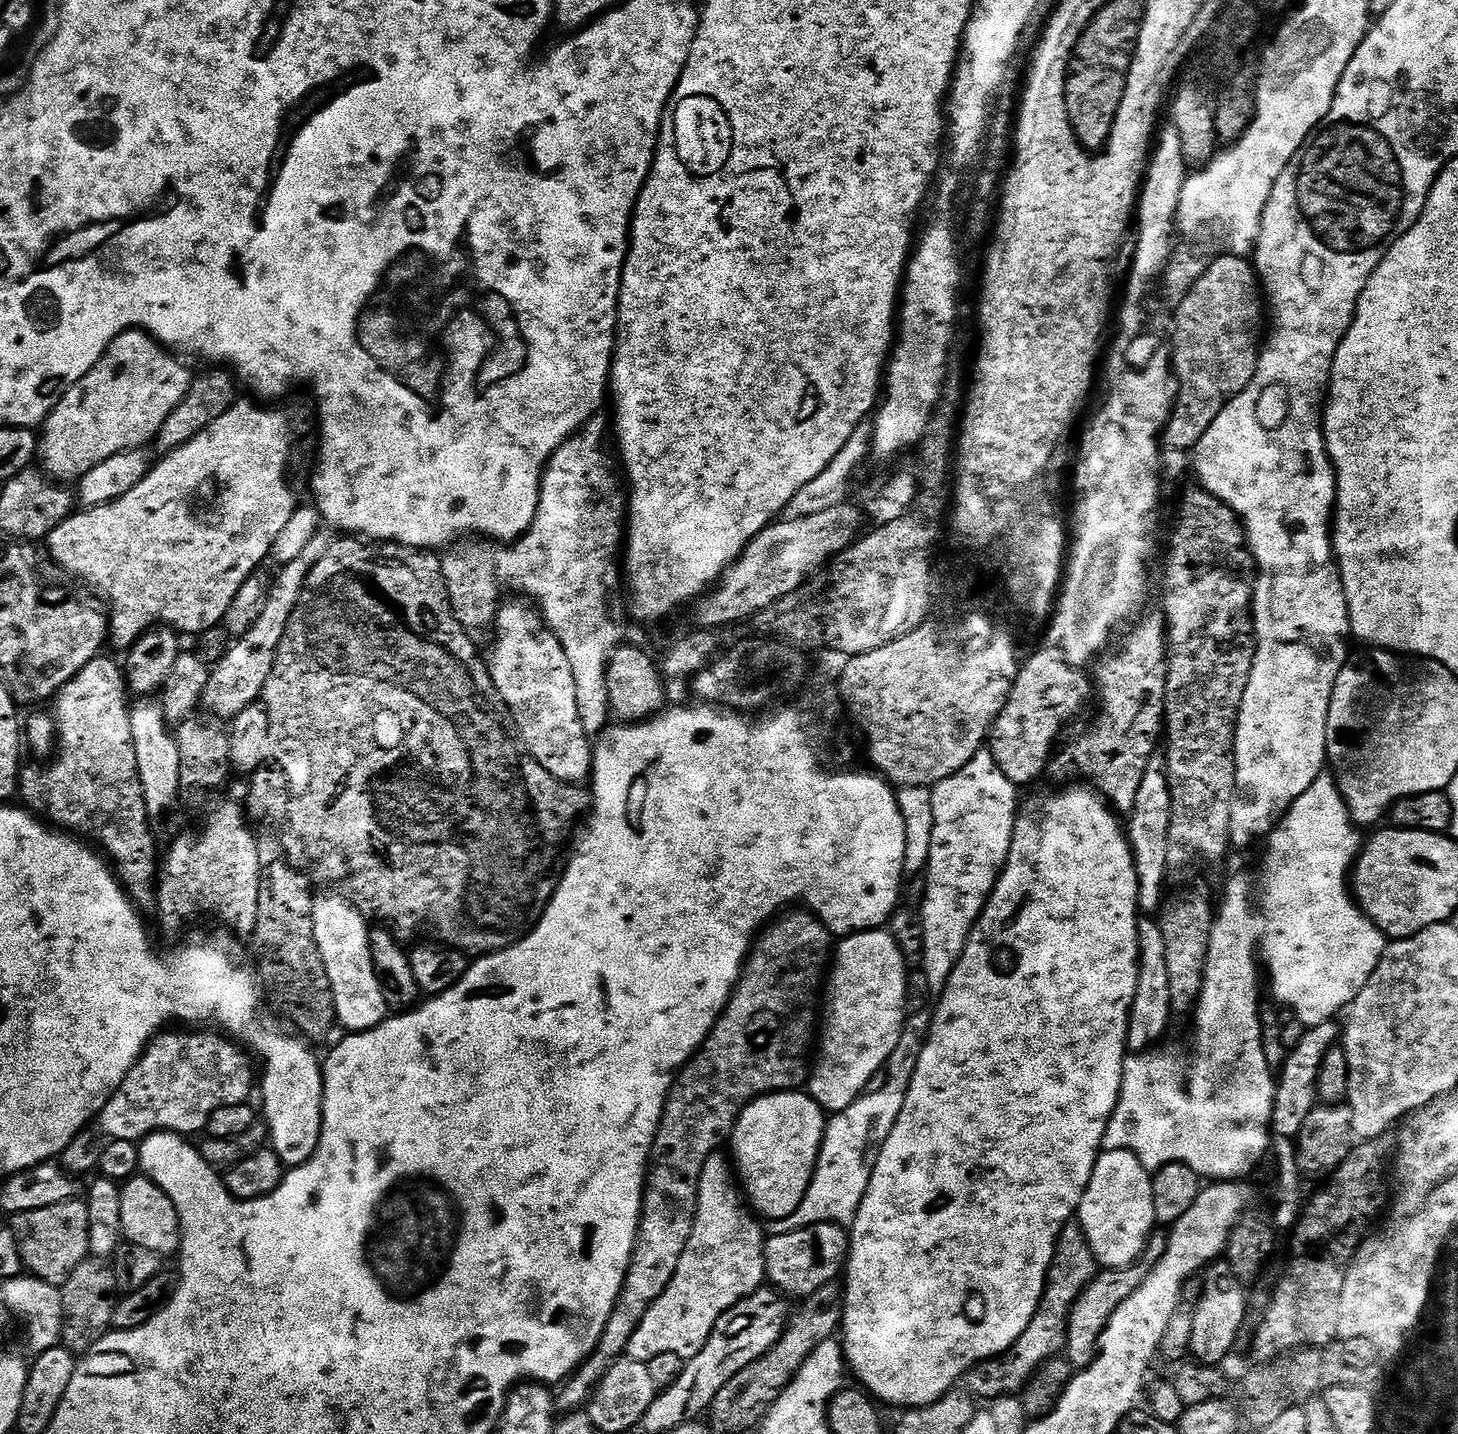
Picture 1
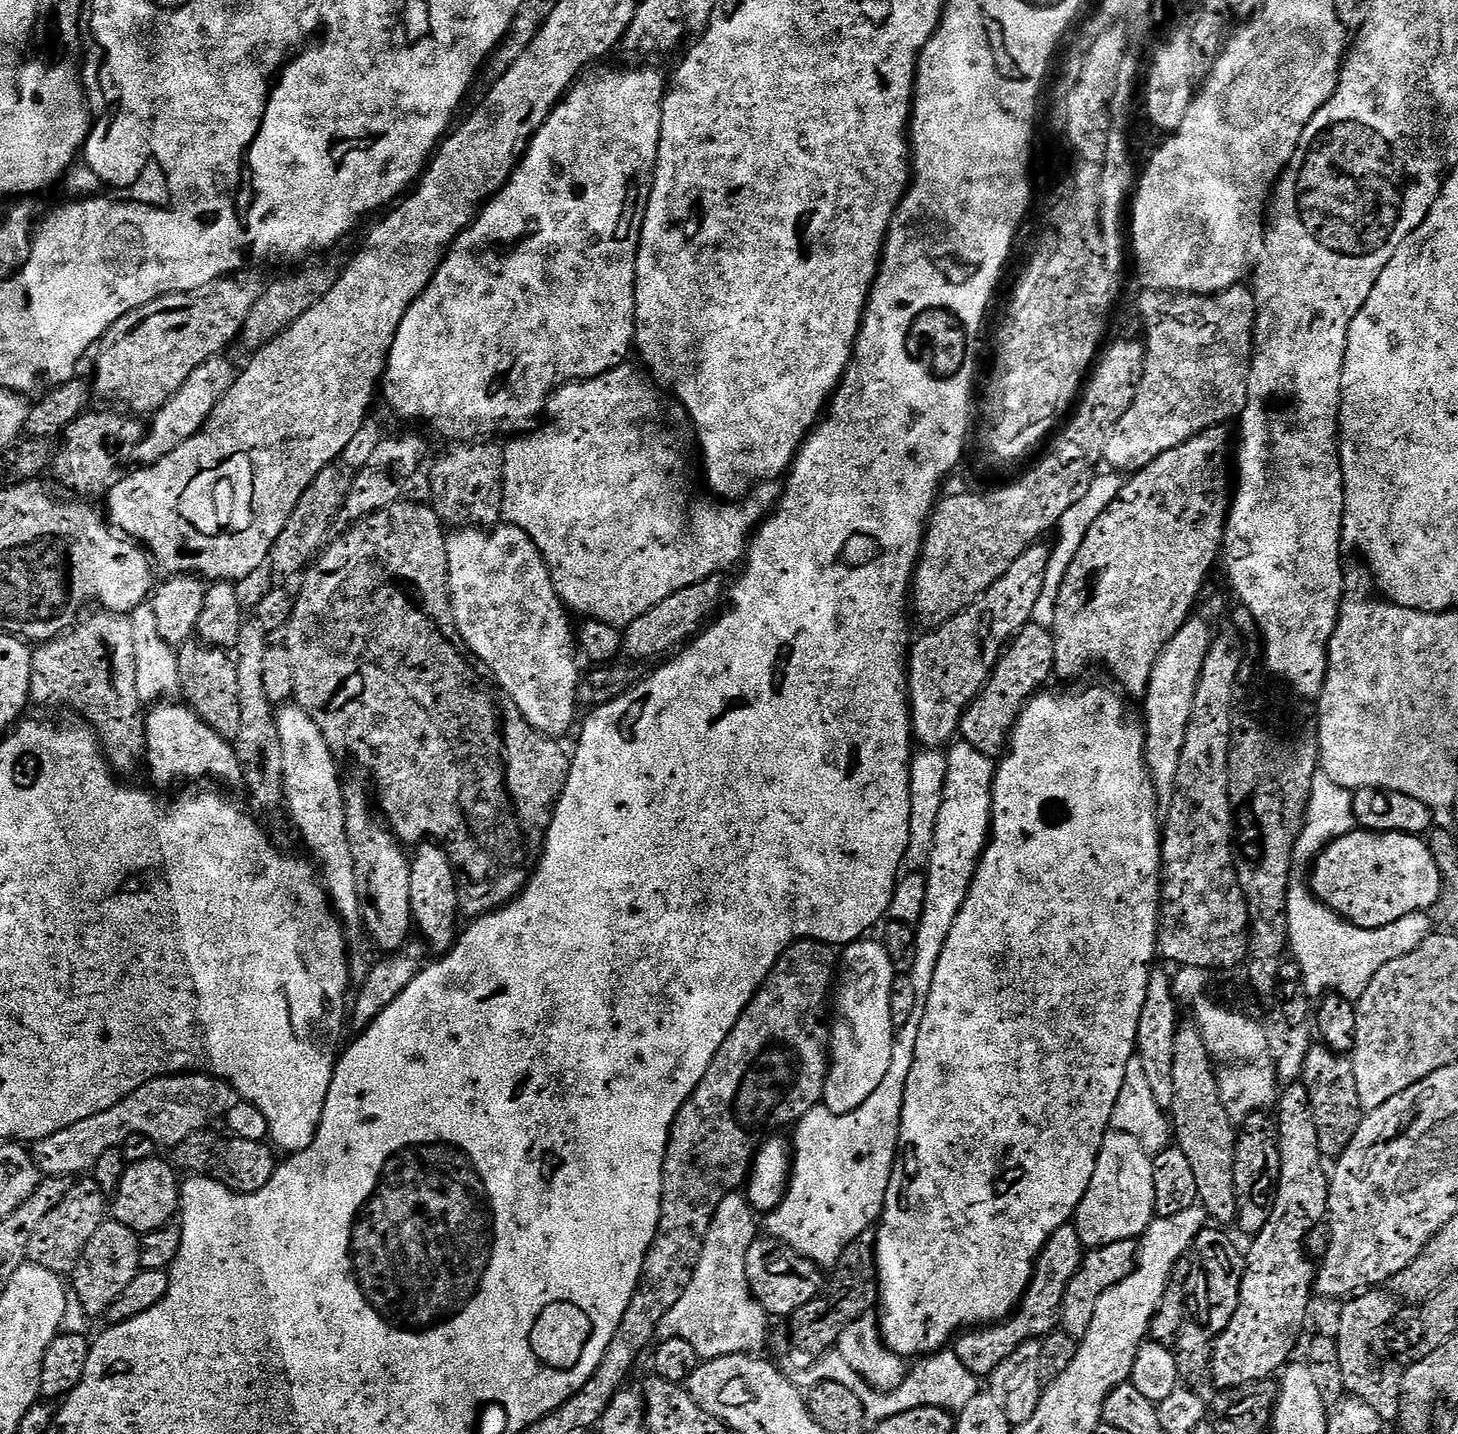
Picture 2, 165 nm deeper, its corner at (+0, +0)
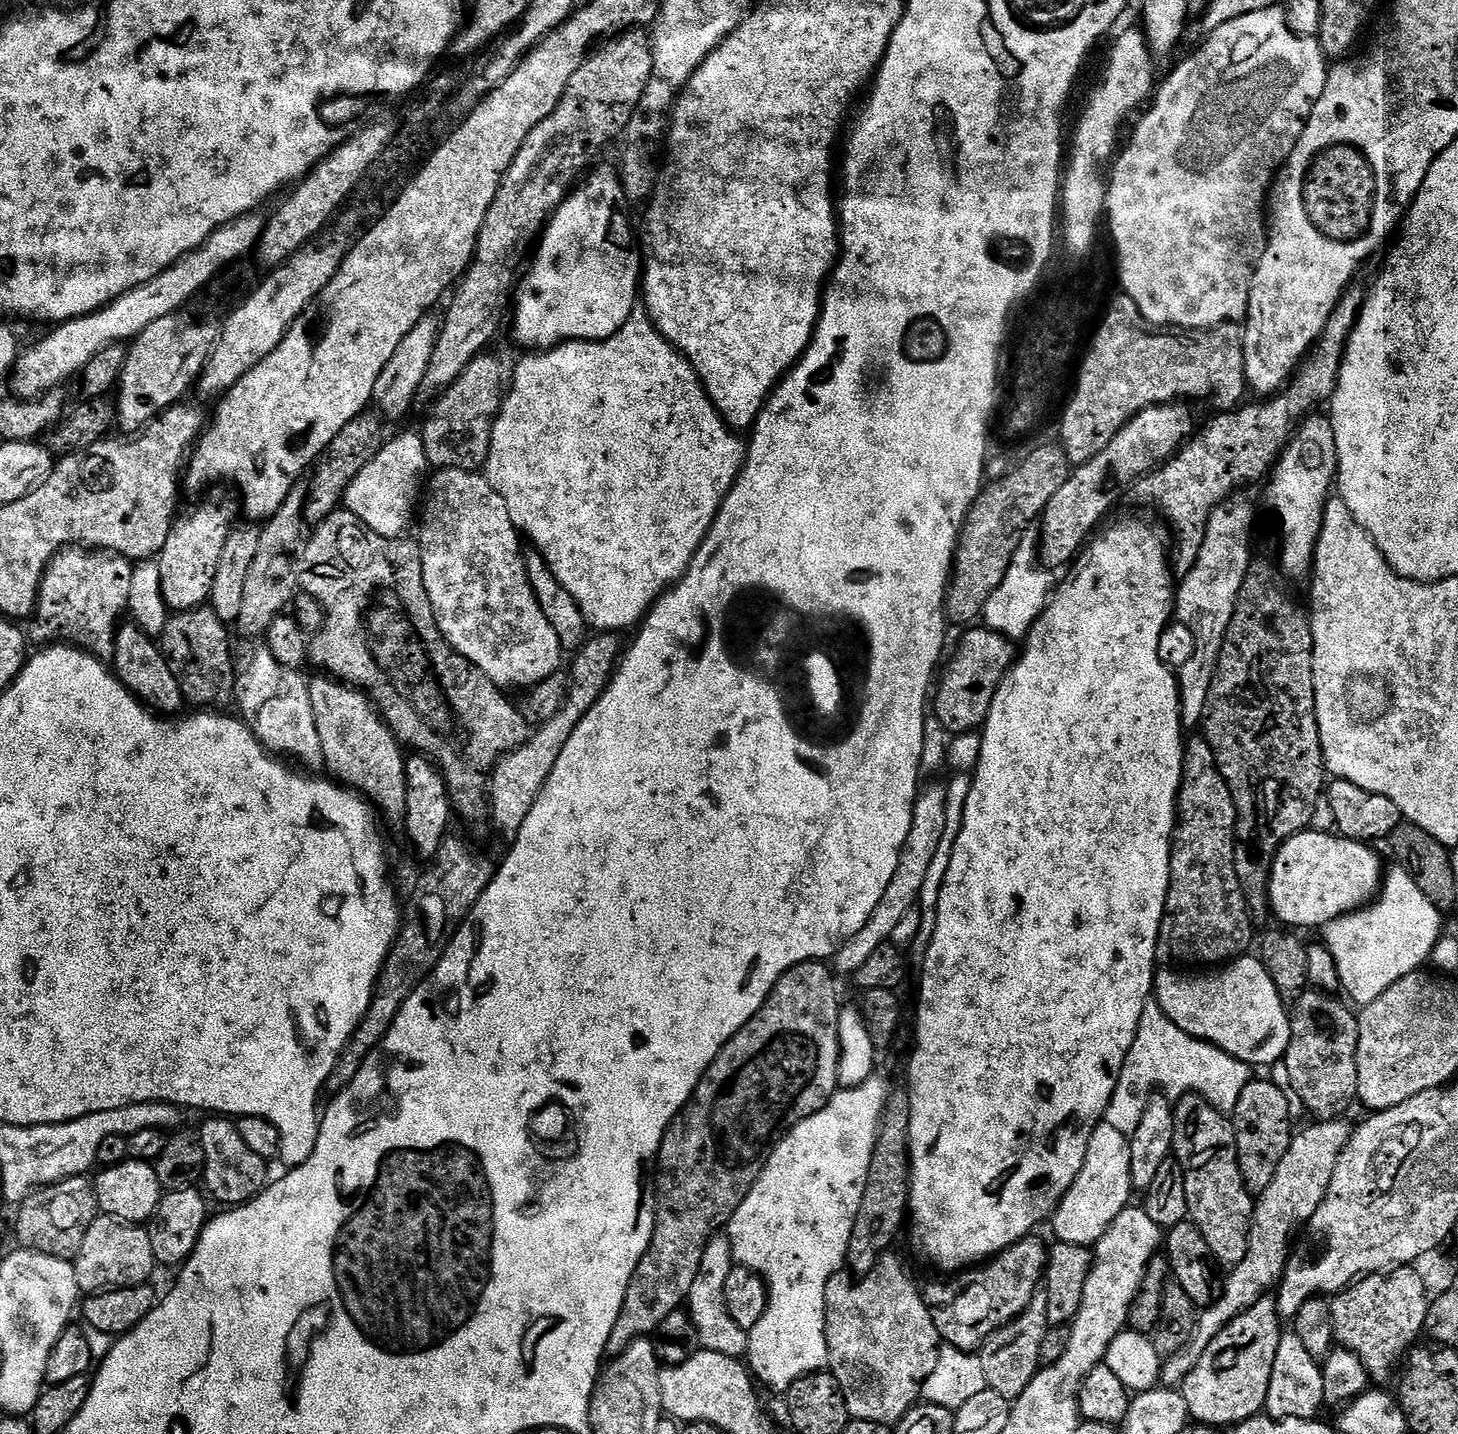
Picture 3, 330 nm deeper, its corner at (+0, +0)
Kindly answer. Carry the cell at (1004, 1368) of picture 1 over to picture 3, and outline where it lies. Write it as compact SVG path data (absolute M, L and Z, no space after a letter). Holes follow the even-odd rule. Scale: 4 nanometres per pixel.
M1029 1234L999 1252L983 1266L969 1266L944 1280L923 1285L922 1295L938 1326L941 1341L960 1351L975 1353L993 1332L1016 1319L1029 1306L1048 1269L1049 1245Z

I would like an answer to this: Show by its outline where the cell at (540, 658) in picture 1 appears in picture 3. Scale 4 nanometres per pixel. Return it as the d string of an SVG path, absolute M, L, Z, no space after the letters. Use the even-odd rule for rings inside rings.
M441 468L433 471L426 484L426 499L422 504L422 516L423 512L424 521L420 524L420 536L418 535L420 553L422 554L422 578L426 582L426 594L430 598L434 618L438 622L440 632L446 638L446 642L454 651L462 654L474 666L478 666L478 670L482 670L482 674L490 677L502 690L509 690L508 688L529 690L561 671L562 649L558 642L558 634L554 634L554 626L550 626L546 614L542 614L542 606L538 606L538 598L534 598L534 590L530 586L530 578L526 574L524 565L524 552L522 547L520 548L521 533L516 531L514 522L510 518L510 510L506 510L506 502L502 498L502 494L498 494L498 490L494 490L494 486L490 486L488 477L479 471L466 468Z

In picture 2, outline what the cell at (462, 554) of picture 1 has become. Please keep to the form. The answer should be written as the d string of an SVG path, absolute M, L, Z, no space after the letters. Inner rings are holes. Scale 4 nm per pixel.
M456 442L437 458L433 459L432 473L428 484L432 487L430 506L436 511L442 525L452 530L477 528L488 530L499 525L504 510L504 448L496 442Z

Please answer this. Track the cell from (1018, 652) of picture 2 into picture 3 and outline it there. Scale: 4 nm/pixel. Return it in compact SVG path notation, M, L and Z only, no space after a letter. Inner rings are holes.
M972 626L963 632L965 633L941 680L939 677L932 696L932 714L952 736L983 727L998 686L1018 658L1015 643L996 631L983 626Z

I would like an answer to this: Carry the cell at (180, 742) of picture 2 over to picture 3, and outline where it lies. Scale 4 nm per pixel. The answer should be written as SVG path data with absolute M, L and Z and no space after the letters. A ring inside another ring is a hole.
M124 622L117 627L114 654L110 658L110 664L114 675L132 691L132 695L141 704L151 708L153 712L176 714L181 711L180 707L185 707L186 701L178 686L178 678L174 678L170 666L164 661L164 651L159 643L153 637L147 636L137 624Z

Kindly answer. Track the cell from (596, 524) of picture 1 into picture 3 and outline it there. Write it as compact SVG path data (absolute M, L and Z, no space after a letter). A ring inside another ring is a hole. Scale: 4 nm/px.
M637 310L630 314L630 318L626 322L626 326L622 326L622 330L618 330L613 336L605 340L568 340L565 344L558 345L557 348L536 350L531 354L524 354L524 357L516 364L516 373L513 376L511 373L510 387L507 389L500 405L500 412L496 415L492 441L490 442L490 454L482 472L483 475L488 477L490 486L494 486L494 490L498 490L498 494L502 494L502 498L506 502L506 510L510 510L510 518L514 522L516 531L523 534L527 539L528 536L532 539L531 547L544 555L544 560L550 566L554 578L558 578L558 582L562 582L562 586L566 586L566 590L570 590L570 598L574 598L574 602L578 602L578 610L582 610L589 629L595 630L597 633L623 633L625 631L624 628L633 627L632 629L635 629L647 616L652 605L668 591L671 585L684 577L684 572L690 566L698 546L702 546L702 542L706 538L706 534L710 530L710 526L714 522L714 518L718 514L726 494L732 488L732 485L736 483L737 476L740 475L744 468L745 453L743 451L732 452L732 436L734 436L733 429L729 428L728 423L720 417L720 412L714 406L714 402L708 397L708 392L704 388L704 383L700 381L700 375L696 373L695 366L652 325L652 319L648 316L647 311Z

